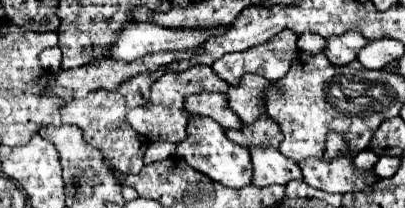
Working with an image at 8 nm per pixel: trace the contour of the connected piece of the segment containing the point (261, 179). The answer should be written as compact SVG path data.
M250 147L254 165L252 185L266 187L272 183L286 185L292 179L302 179L302 171L296 161L290 161L274 147Z

